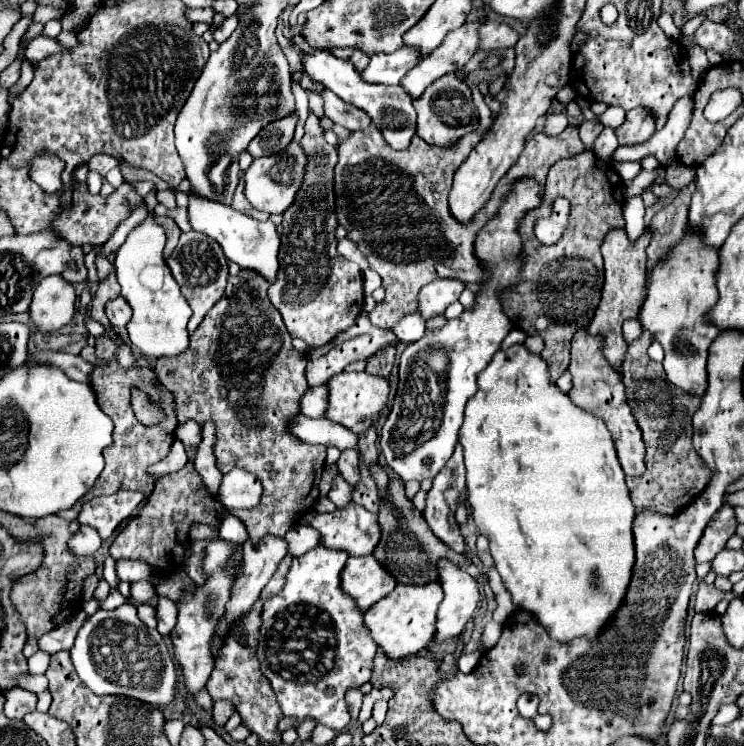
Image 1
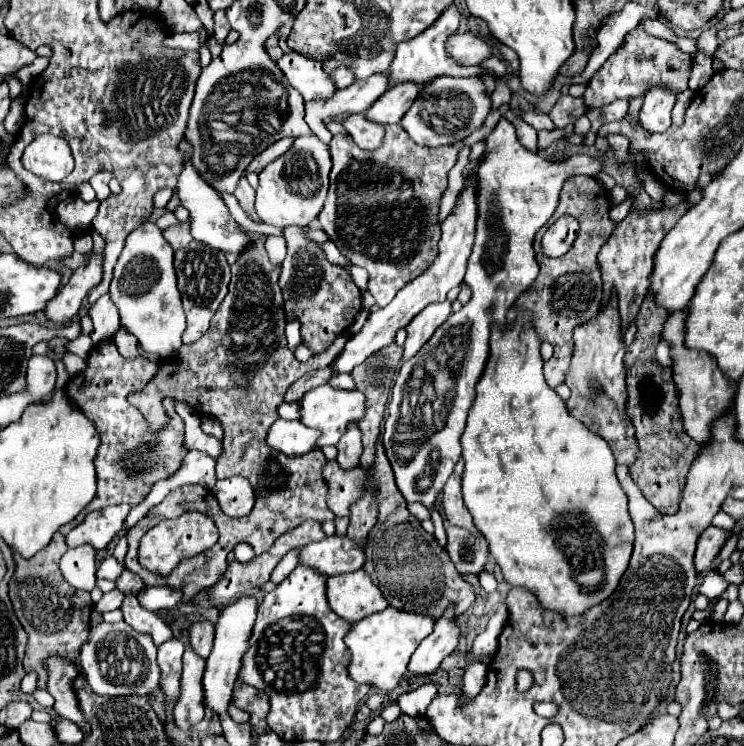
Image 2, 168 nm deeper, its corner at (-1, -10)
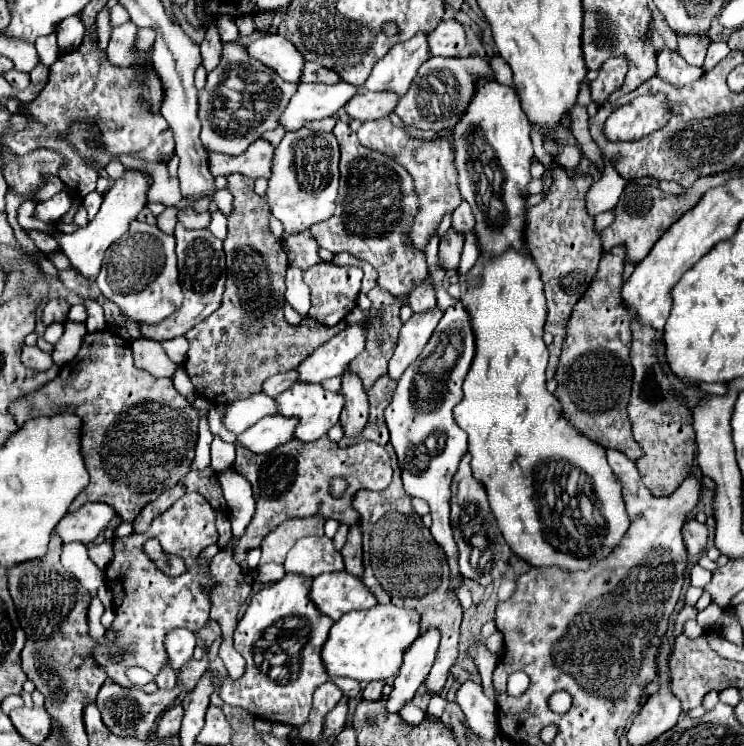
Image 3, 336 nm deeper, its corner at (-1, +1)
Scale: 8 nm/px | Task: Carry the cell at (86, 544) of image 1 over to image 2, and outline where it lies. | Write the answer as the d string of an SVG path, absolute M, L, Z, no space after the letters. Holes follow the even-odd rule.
M85 543L81 547L69 549L61 557L61 573L75 589L91 591L95 587L95 555L97 551L93 551L93 547Z

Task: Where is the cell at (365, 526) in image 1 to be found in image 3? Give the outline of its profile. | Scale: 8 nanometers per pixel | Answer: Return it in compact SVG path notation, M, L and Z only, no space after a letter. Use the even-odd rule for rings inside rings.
M307 536L301 538L293 550L289 550L285 560L287 574L303 574L303 576L319 576L323 572L339 572L343 570L343 558L333 548L331 538L327 536Z

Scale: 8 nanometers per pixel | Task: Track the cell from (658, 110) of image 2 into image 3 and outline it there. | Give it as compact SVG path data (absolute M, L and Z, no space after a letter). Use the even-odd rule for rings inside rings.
M663 48L657 54L657 66L659 66L657 76L673 86L689 86L693 80L697 80L703 74L701 68L687 64L677 50L669 48Z

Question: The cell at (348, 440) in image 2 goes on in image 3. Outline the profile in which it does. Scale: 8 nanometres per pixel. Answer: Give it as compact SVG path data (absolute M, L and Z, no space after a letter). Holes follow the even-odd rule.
M345 368L345 372L341 374L341 394L345 396L345 408L341 412L345 436L357 436L367 424L369 402L361 378L355 372L349 372L349 368Z

